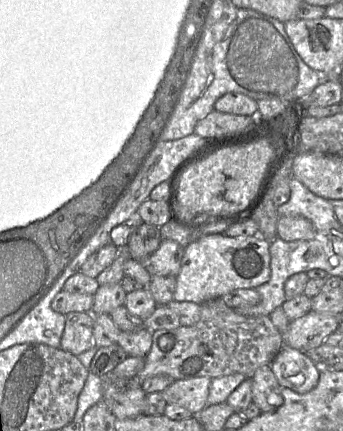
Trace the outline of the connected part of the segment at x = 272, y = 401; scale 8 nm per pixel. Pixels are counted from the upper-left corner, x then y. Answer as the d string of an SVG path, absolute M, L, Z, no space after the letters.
M270 365L256 370L252 380L252 402L261 412L273 412L283 404L281 386L276 380Z

